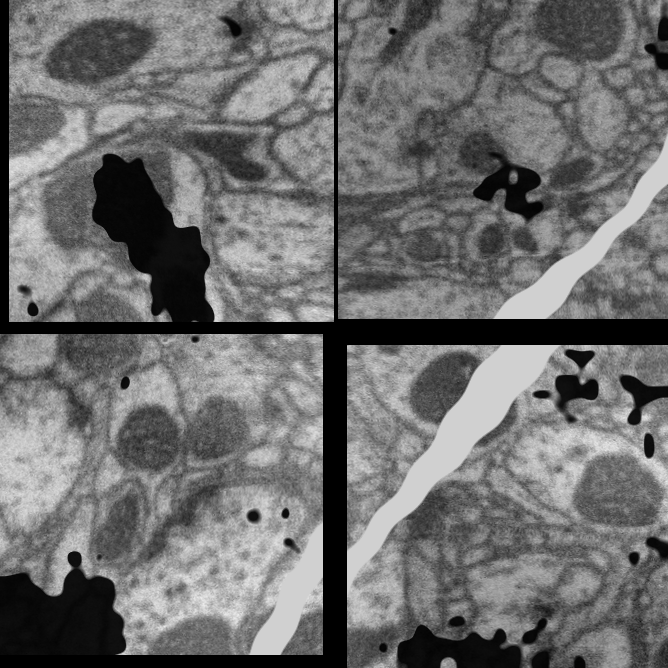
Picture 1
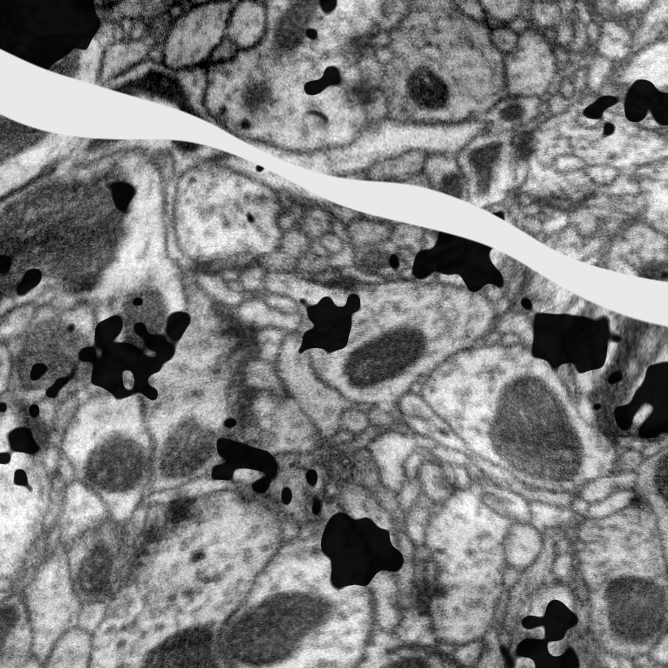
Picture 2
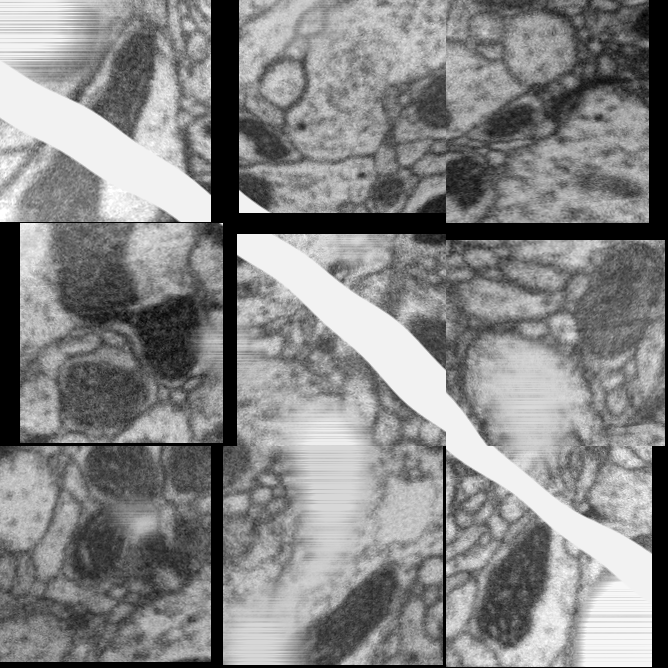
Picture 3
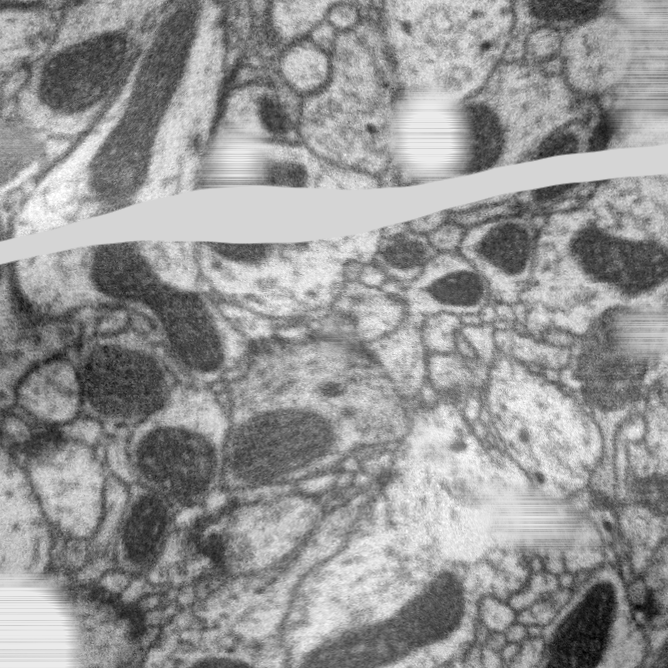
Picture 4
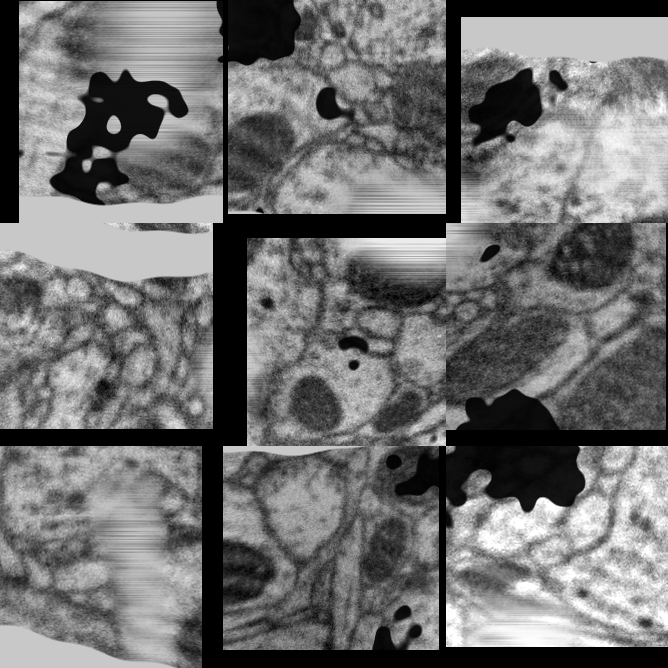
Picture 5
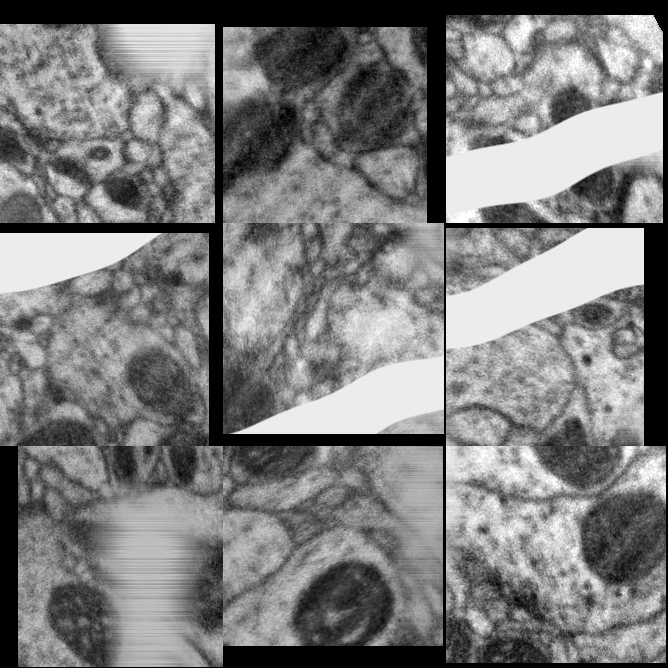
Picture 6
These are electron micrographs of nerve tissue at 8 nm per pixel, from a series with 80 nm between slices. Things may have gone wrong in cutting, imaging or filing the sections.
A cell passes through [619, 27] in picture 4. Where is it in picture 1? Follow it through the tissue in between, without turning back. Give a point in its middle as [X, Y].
[604, 112]

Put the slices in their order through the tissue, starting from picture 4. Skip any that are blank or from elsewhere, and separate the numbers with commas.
4, 3, 6, 5, 1, 2

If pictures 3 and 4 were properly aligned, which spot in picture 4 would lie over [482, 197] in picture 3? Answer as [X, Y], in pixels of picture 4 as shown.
[523, 271]

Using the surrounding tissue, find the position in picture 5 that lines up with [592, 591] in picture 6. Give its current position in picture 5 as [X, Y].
[423, 643]

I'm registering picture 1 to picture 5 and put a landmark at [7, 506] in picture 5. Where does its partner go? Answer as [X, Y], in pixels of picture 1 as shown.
[222, 257]

